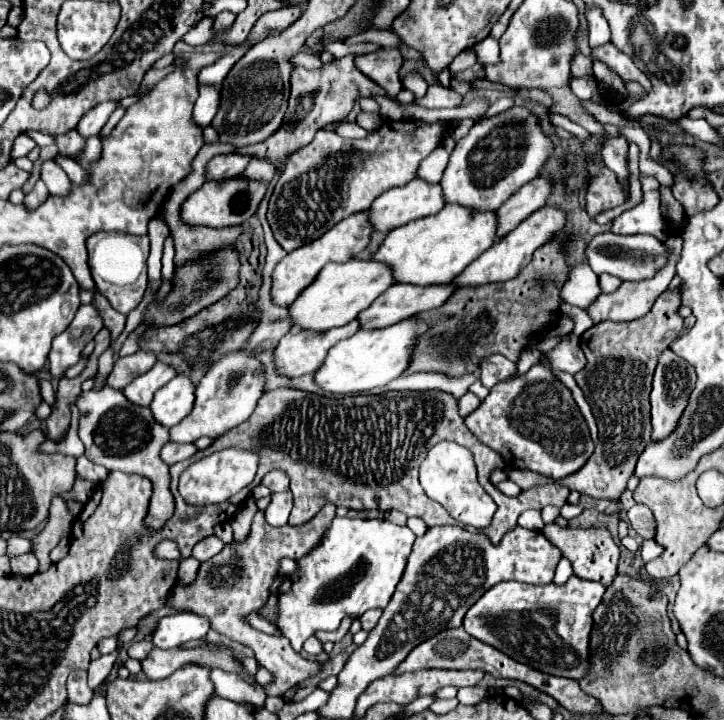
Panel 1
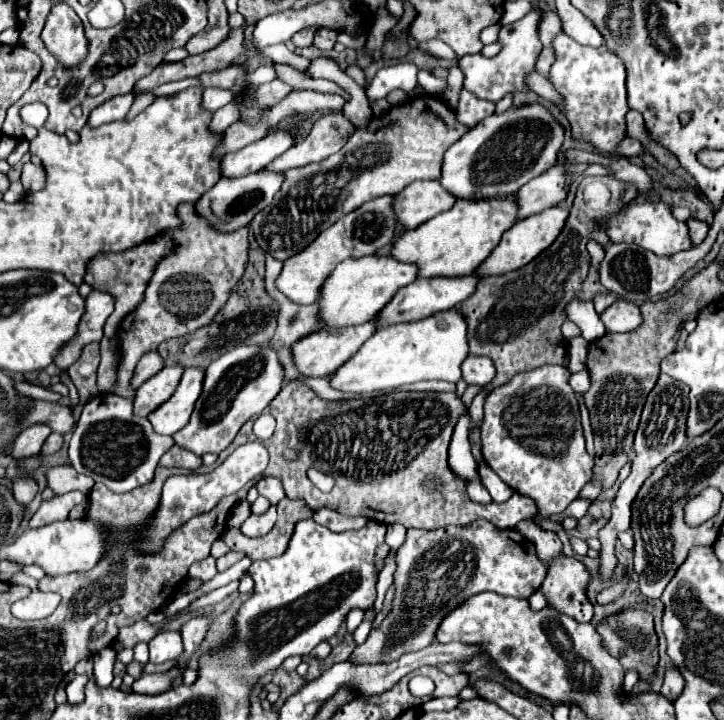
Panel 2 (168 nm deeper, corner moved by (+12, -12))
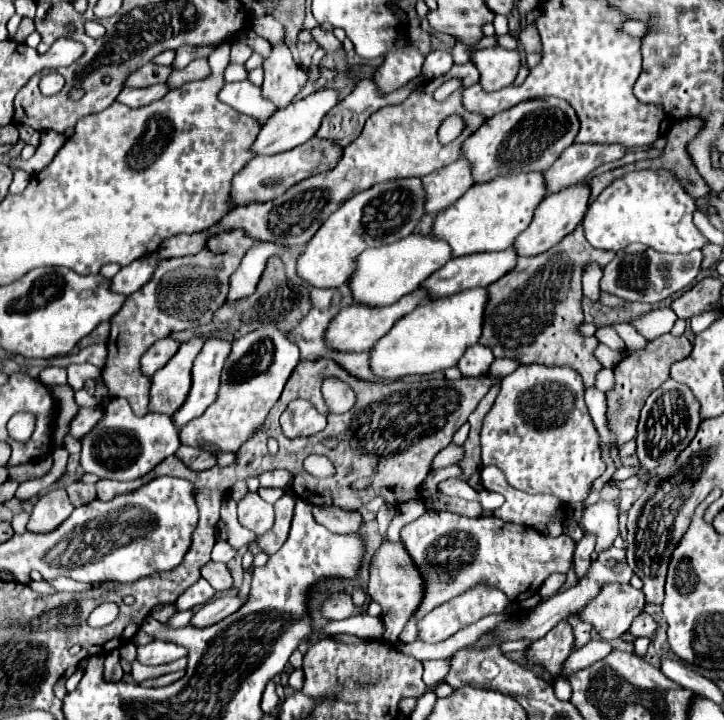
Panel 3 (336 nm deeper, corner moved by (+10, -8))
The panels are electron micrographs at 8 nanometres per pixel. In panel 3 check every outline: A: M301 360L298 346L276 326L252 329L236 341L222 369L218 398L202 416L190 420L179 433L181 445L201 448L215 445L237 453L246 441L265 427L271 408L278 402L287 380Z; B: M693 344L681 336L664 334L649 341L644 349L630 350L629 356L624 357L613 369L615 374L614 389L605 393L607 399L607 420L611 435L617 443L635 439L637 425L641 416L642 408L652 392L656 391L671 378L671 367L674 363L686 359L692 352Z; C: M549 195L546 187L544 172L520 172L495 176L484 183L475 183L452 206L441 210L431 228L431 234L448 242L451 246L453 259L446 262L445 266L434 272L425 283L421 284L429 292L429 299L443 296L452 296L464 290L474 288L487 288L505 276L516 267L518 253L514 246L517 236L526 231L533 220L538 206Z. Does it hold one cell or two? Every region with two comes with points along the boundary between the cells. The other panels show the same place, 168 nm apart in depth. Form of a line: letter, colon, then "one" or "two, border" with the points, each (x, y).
A: one
B: one
C: two, border (513, 245), (501, 250), (477, 251), (453, 257)

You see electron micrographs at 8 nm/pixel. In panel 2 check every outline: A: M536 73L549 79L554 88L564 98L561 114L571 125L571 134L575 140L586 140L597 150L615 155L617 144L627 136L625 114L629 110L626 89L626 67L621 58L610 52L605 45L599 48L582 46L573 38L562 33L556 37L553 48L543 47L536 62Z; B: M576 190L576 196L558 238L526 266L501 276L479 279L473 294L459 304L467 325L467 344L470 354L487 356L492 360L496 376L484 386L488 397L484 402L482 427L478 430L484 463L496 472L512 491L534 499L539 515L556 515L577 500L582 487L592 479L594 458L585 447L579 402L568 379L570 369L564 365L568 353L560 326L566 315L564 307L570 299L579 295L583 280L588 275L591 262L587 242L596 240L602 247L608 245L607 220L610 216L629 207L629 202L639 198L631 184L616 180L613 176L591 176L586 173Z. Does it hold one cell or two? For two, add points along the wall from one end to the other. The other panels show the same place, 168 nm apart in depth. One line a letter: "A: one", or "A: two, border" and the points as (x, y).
A: two, border (553, 48), (555, 60), (549, 70), (549, 79)
B: two, border (563, 364), (545, 363), (529, 370), (520, 371), (505, 383), (494, 387), (488, 393)

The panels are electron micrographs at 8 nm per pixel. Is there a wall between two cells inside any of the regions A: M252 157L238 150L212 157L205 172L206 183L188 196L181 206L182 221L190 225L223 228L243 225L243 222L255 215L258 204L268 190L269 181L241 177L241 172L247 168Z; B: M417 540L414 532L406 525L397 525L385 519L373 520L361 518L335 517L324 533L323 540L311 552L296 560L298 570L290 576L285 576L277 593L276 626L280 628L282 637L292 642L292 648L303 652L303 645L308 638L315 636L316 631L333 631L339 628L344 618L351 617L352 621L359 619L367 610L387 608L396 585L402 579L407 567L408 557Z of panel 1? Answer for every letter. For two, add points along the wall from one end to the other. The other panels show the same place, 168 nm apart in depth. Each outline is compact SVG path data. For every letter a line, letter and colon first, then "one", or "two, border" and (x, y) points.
A: two, border (240, 177), (223, 179), (207, 180)
B: one

